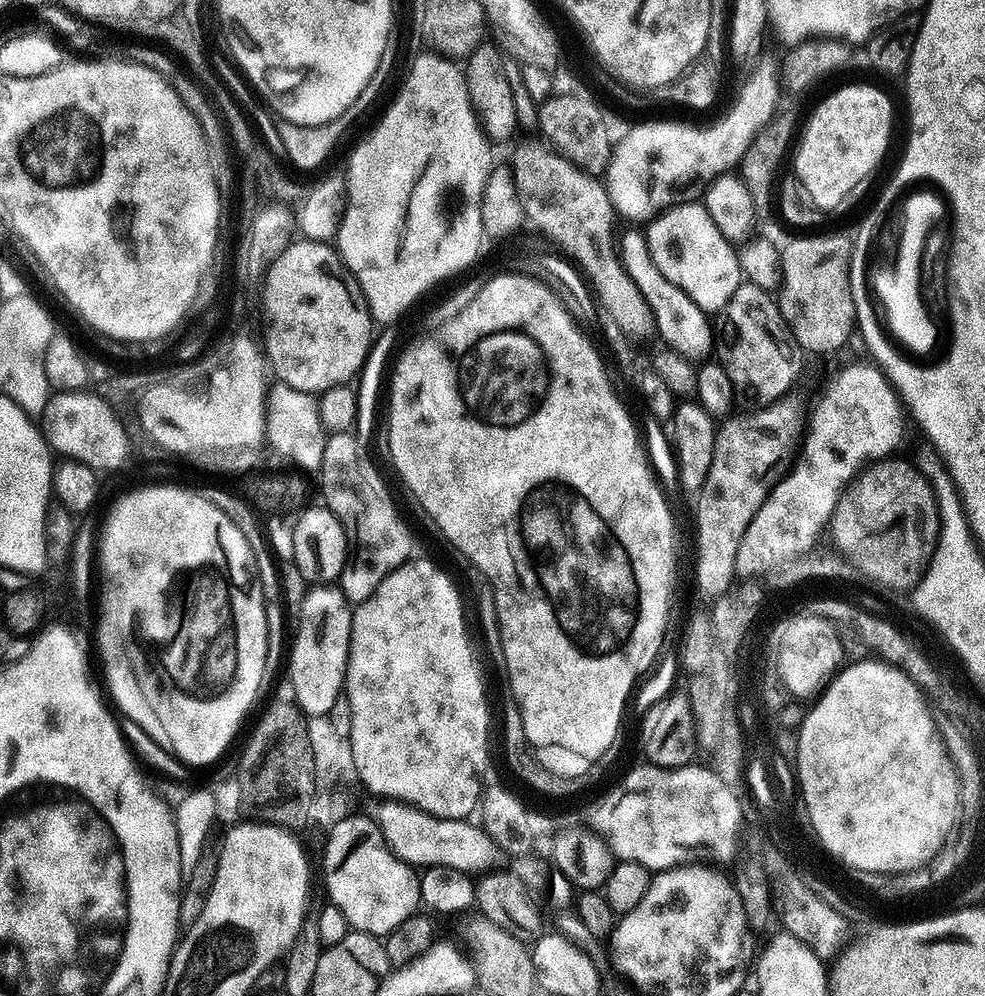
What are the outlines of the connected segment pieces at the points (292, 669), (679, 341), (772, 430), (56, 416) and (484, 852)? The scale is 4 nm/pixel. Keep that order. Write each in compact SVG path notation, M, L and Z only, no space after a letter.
M318 584L307 590L309 592L300 600L300 621L296 624L296 637L293 640L291 637L290 651L286 656L286 678L294 686L296 704L304 711L304 715L324 718L329 715L335 698L345 691L344 679L348 673L354 608L339 586Z
M643 231L628 232L624 237L618 240L618 255L620 263L624 265L626 274L634 282L634 286L638 286L638 290L642 294L642 298L646 298L646 302L650 306L650 310L656 319L655 335L661 336L665 340L667 347L682 355L691 362L704 362L709 359L708 356L714 352L714 324L710 321L709 313L703 312L698 305L690 302L690 298L686 294L682 294L682 290L678 290L678 286L674 286L674 282L670 282L670 278L666 278L666 274L662 274L662 270L658 270L658 266L654 266L654 258L650 258L650 250L648 249L648 238Z
M791 392L772 404L752 410L750 414L735 413L717 429L710 473L700 489L696 508L696 586L698 592L717 594L725 588L736 566L737 548L754 514L769 496L770 490L792 466L803 443L808 422L808 406L798 392Z
M95 391L52 394L45 406L42 421L42 431L48 447L61 457L77 460L101 473L112 472L128 460L129 433L116 412Z
M399 801L381 804L384 805L374 812L374 819L380 825L380 833L388 843L388 849L399 860L421 869L446 866L469 874L487 874L497 867L497 846L479 823L468 818L447 820L441 816L432 816L412 804Z

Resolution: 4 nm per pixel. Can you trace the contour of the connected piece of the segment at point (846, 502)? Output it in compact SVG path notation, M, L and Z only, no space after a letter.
M885 458L868 464L840 493L830 521L830 536L832 532L837 550L849 560L852 568L869 573L884 584L907 585L916 580L926 563L931 562L936 539L940 537L940 507L936 505L932 481L918 471L911 459L896 459Z

